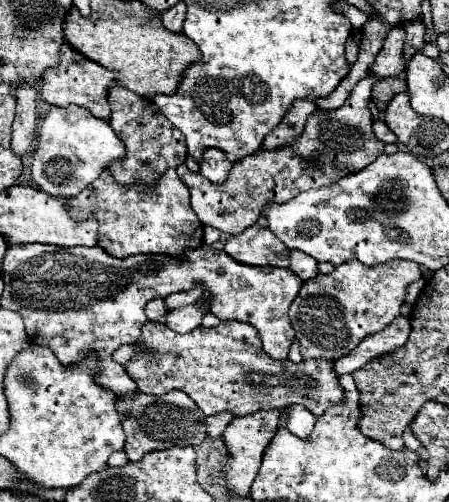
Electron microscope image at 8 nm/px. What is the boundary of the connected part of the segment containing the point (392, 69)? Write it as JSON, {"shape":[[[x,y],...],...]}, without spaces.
{"shape":[[[392,28],[384,40],[382,50],[376,54],[370,72],[374,72],[380,78],[402,76],[404,74],[404,62],[400,62],[402,44],[404,44],[404,28]]]}

